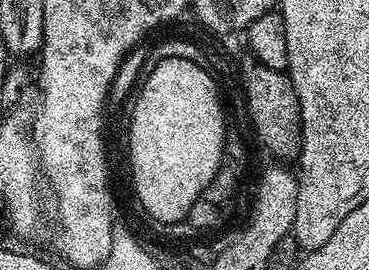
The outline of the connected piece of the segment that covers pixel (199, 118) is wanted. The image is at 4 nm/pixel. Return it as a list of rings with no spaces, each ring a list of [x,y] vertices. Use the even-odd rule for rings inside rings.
[[[169,59],[169,63],[161,63],[161,67],[157,67],[157,71],[153,71],[153,79],[140,80],[141,92],[132,100],[131,105],[137,108],[137,113],[132,116],[133,120],[131,121],[131,157],[133,163],[137,163],[137,191],[139,198],[145,199],[145,207],[149,207],[149,211],[153,211],[153,215],[157,215],[157,219],[177,219],[177,215],[185,215],[185,207],[189,207],[189,203],[193,203],[193,195],[197,195],[197,191],[201,191],[201,187],[205,187],[209,175],[213,175],[213,167],[217,167],[219,163],[217,147],[221,147],[221,115],[217,115],[217,103],[222,96],[215,97],[213,95],[213,84],[215,83],[209,83],[212,77],[213,75],[206,68],[193,67],[193,63],[181,63],[181,59]]]

